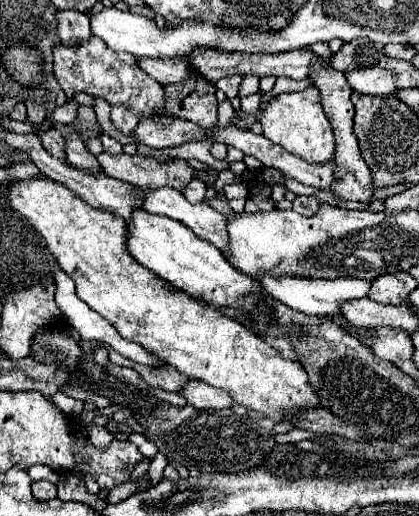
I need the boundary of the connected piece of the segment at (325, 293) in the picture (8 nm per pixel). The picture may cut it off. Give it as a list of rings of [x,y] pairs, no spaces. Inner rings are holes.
[[[263,275],[261,277],[261,283],[263,283],[263,289],[275,297],[277,301],[289,305],[291,309],[295,311],[301,311],[301,313],[307,313],[307,315],[339,315],[339,307],[345,303],[345,301],[351,301],[351,299],[363,299],[369,295],[369,287],[371,283],[367,281],[361,281],[361,279],[355,279],[355,277],[339,277],[339,279],[309,279],[309,277],[269,277],[269,275]]]

